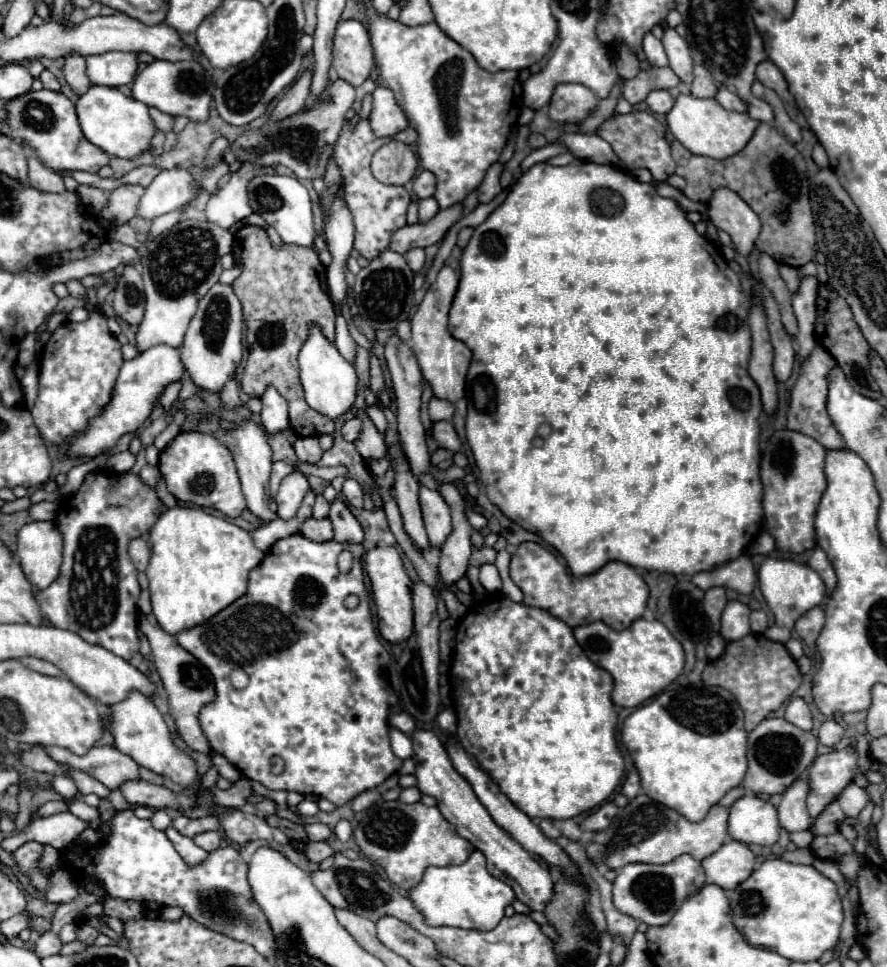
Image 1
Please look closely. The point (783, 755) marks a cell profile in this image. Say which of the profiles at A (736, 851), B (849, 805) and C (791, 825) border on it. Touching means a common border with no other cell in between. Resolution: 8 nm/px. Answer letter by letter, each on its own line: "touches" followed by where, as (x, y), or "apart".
A: apart
B: apart
C: touches (791, 785)

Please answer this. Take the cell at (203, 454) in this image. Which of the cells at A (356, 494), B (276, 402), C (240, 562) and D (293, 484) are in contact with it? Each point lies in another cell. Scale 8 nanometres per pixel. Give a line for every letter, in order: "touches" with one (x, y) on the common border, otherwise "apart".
A: apart
B: apart
C: touches (193, 505)
D: apart

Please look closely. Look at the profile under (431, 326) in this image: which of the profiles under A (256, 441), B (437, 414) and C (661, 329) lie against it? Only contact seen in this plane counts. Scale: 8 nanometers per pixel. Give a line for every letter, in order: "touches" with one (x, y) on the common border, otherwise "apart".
A: apart
B: touches (443, 399)
C: touches (456, 337)

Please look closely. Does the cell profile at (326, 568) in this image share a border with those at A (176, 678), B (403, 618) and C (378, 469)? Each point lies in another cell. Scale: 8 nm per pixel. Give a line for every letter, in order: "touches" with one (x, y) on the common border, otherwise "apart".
A: touches (213, 684)
B: touches (363, 568)
C: apart

